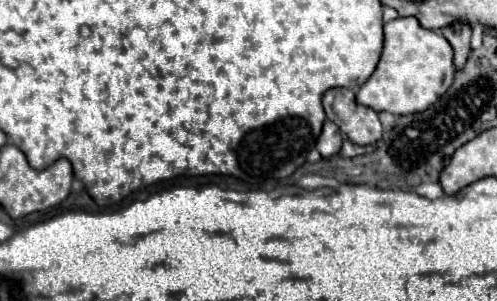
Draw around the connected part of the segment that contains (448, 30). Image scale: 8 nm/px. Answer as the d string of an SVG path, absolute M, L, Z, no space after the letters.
M454 22L450 26L444 26L440 32L450 42L450 46L454 48L454 66L462 68L466 64L466 60L468 60L470 50L472 50L470 48L470 34L472 34L470 24Z

